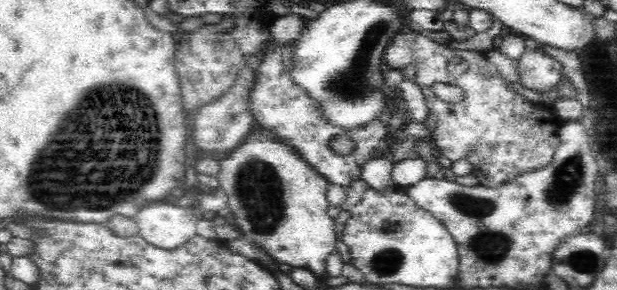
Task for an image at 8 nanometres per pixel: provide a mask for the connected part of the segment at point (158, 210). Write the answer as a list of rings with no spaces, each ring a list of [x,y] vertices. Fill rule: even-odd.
[[[167,201],[147,205],[135,217],[138,236],[151,246],[172,251],[187,244],[197,233],[193,207],[173,205]]]

